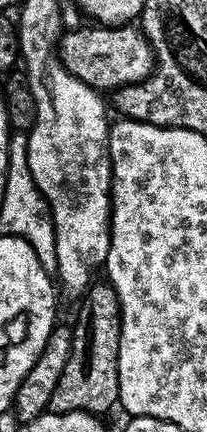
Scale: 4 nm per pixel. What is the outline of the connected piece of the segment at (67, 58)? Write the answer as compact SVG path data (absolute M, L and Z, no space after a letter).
M134 25L90 26L94 27L63 30L58 40L58 56L72 77L99 93L108 93L129 83L143 83L152 74L156 66L154 50L141 29Z

